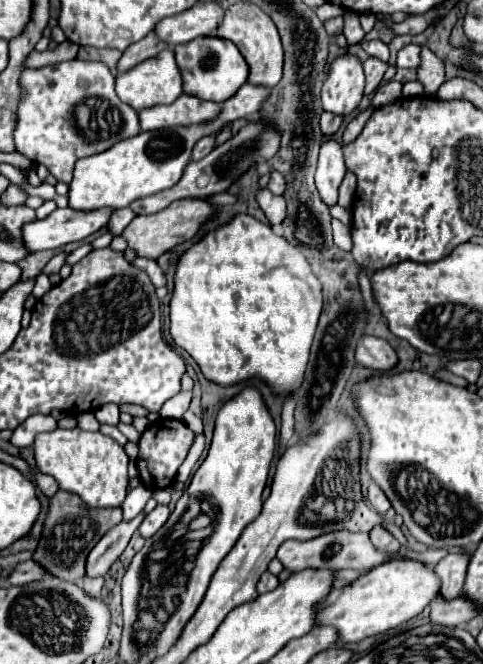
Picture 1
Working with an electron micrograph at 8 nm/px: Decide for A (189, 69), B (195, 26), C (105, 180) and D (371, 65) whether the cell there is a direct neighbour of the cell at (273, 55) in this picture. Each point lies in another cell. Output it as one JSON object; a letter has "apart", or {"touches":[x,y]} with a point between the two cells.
{"A":{"touches":[238,51]},"B":{"touches":[221,20]},"C":{"touches":[258,84]},"D":"apart"}

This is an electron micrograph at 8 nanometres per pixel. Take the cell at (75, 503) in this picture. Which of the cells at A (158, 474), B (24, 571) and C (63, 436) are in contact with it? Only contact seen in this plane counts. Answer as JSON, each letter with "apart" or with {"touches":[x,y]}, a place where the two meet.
{"A":"apart","B":{"touches":[39,564]},"C":{"touches":[85,503]}}

